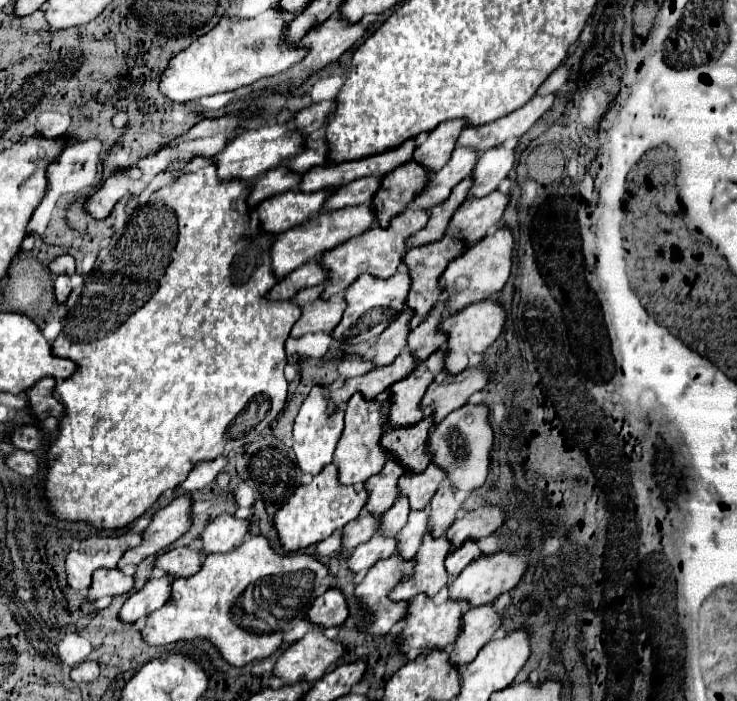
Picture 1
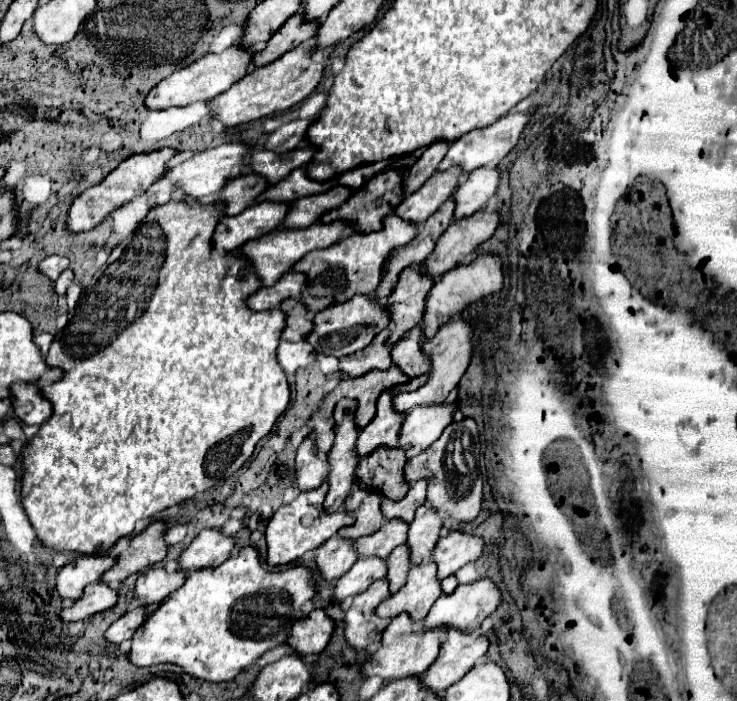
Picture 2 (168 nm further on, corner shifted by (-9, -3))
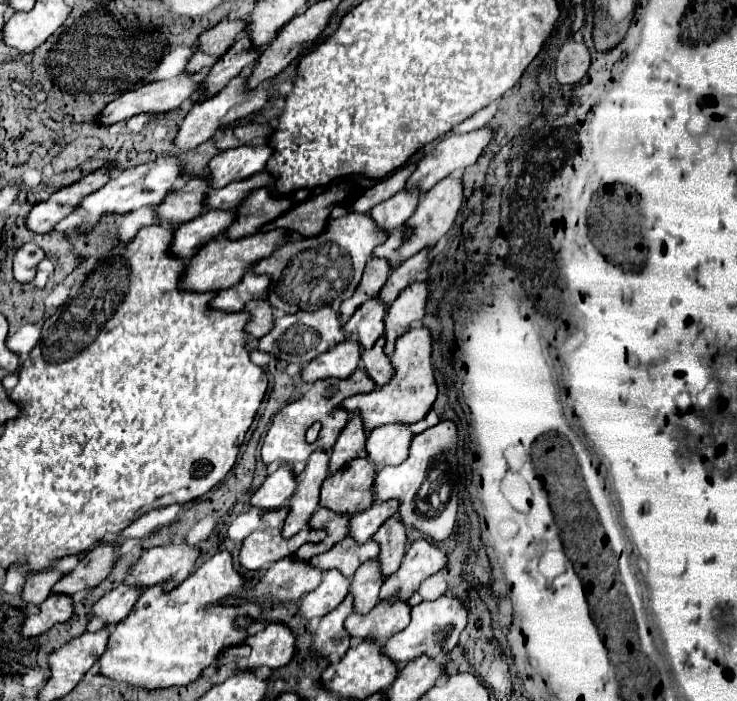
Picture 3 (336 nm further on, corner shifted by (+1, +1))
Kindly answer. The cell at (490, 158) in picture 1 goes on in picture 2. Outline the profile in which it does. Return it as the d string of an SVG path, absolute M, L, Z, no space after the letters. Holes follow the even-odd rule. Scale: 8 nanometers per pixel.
M478 168L466 176L462 184L456 186L450 200L454 200L454 220L462 220L482 210L486 202L494 196L498 188L498 172L494 168Z

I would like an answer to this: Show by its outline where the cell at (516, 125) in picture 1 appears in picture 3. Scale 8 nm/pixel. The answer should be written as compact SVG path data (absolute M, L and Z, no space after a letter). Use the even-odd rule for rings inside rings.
M478 128L468 134L442 136L436 150L418 162L414 174L406 182L406 188L420 188L422 192L426 192L454 170L472 166L480 158L482 150L490 144L492 136L492 128Z

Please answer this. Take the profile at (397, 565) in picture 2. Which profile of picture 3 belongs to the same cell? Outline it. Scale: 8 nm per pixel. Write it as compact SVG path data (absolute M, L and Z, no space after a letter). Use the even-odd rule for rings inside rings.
M378 558L368 560L358 568L358 572L352 576L350 594L354 596L354 610L360 614L370 612L378 604L378 594L384 584L384 576L378 564Z

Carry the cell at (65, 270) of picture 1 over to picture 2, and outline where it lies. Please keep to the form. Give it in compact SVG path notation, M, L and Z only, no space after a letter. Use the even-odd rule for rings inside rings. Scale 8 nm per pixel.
M46 256L38 264L38 270L40 270L40 274L48 276L50 280L56 280L66 266L68 266L68 258L62 258L62 256Z

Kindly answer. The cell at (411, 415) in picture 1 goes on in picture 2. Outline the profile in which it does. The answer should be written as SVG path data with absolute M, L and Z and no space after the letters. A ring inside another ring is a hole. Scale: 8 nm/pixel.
M424 376L410 380L410 384L404 388L394 388L394 392L384 392L376 404L376 416L374 420L360 430L360 436L356 440L356 456L368 456L372 454L376 448L386 446L386 448L396 448L396 432L400 430L400 424L404 420L404 416L396 416L396 412L392 412L392 396L396 396L396 392L402 390L412 390L418 388L420 384L424 384Z

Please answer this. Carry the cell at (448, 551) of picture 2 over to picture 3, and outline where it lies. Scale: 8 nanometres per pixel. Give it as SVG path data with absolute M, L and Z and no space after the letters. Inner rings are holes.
M424 538L412 542L402 560L402 566L386 578L380 590L380 598L384 600L398 594L398 598L402 596L402 600L408 600L428 576L440 572L446 564L448 564L446 550L438 548L434 542Z

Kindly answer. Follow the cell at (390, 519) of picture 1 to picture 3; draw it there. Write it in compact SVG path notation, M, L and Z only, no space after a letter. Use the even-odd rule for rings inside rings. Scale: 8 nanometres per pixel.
M348 536L338 544L334 544L334 548L330 548L328 552L314 556L310 562L322 570L338 568L344 576L352 576L362 562L376 556L378 556L378 544L374 544L374 540L368 540L366 544L354 544L354 540L350 540Z

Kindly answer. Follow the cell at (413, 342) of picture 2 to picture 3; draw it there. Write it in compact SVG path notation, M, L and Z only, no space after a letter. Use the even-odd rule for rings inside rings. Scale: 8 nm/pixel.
M382 338L376 340L374 348L362 352L362 362L366 372L378 386L390 382L390 376L394 376L394 368L390 368L390 356L382 352Z

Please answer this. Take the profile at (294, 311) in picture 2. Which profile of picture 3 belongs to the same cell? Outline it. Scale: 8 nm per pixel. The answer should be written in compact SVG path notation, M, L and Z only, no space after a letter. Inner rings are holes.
M252 300L246 304L246 310L252 314L250 324L246 324L246 332L254 338L262 338L270 332L274 324L274 308L268 300Z

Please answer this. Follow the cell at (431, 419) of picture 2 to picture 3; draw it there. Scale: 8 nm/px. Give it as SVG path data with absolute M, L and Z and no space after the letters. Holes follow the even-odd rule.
M386 424L382 428L374 428L366 442L368 458L378 468L388 464L402 464L408 456L412 438L414 434L408 424Z

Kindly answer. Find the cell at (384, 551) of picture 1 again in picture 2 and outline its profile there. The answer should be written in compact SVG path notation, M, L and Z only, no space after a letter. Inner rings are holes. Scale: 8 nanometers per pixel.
M356 560L348 574L344 574L334 584L332 598L336 602L344 602L348 596L356 596L364 592L372 582L384 578L386 560Z

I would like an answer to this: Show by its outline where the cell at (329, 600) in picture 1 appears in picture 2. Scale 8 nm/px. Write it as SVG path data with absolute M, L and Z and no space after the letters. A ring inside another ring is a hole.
M312 610L308 616L294 622L286 642L294 654L320 654L328 644L332 632L334 622L324 614L324 610Z

